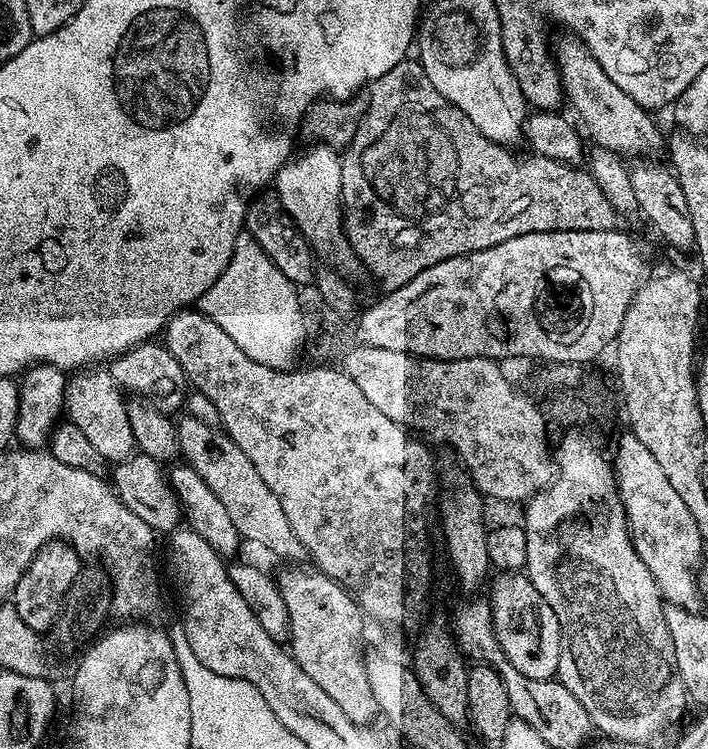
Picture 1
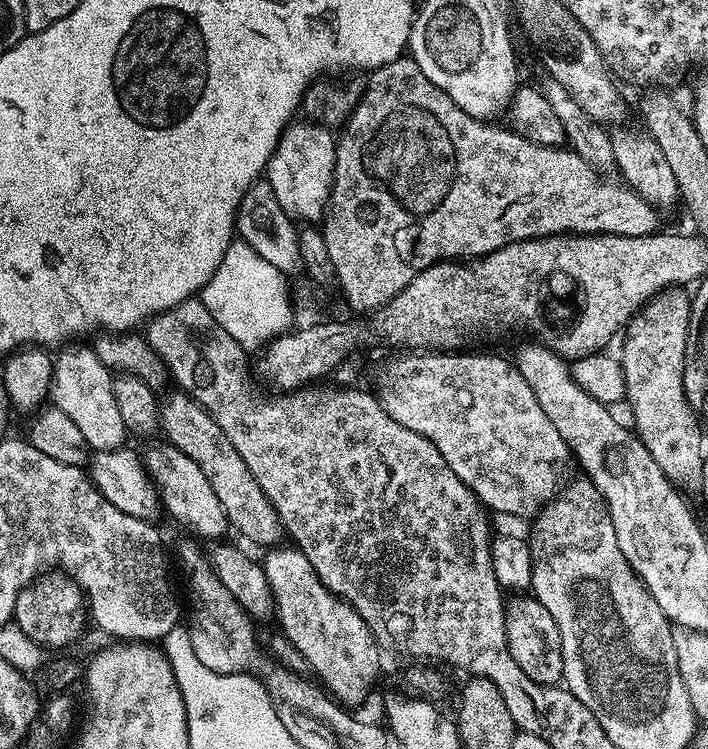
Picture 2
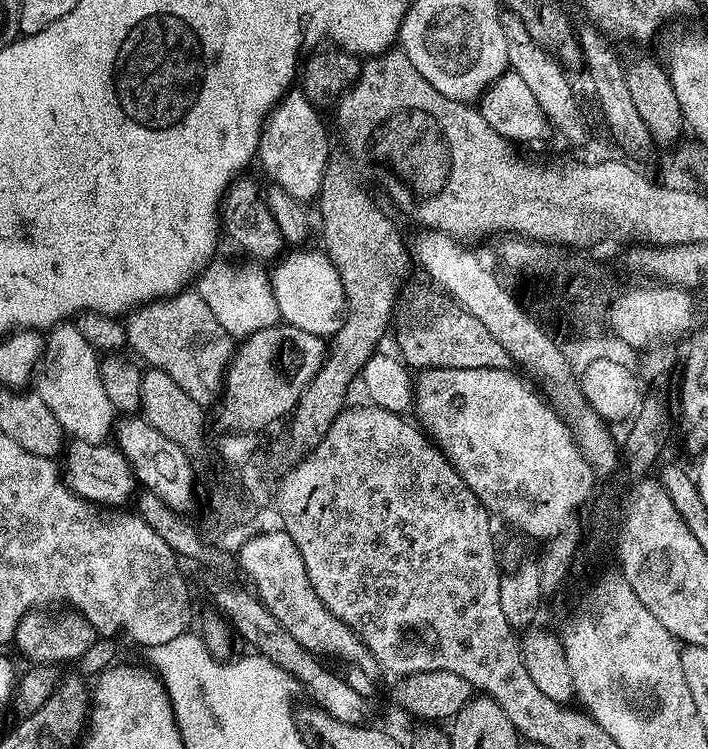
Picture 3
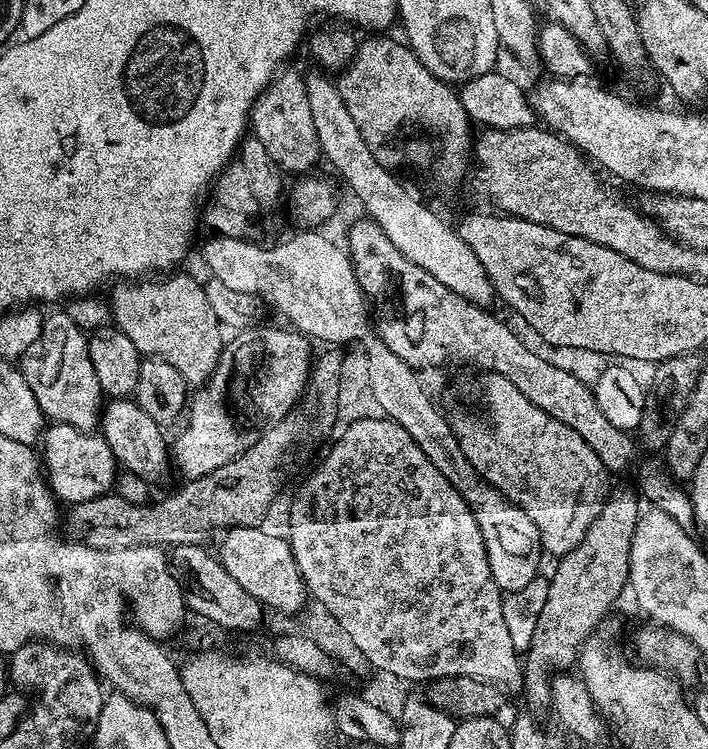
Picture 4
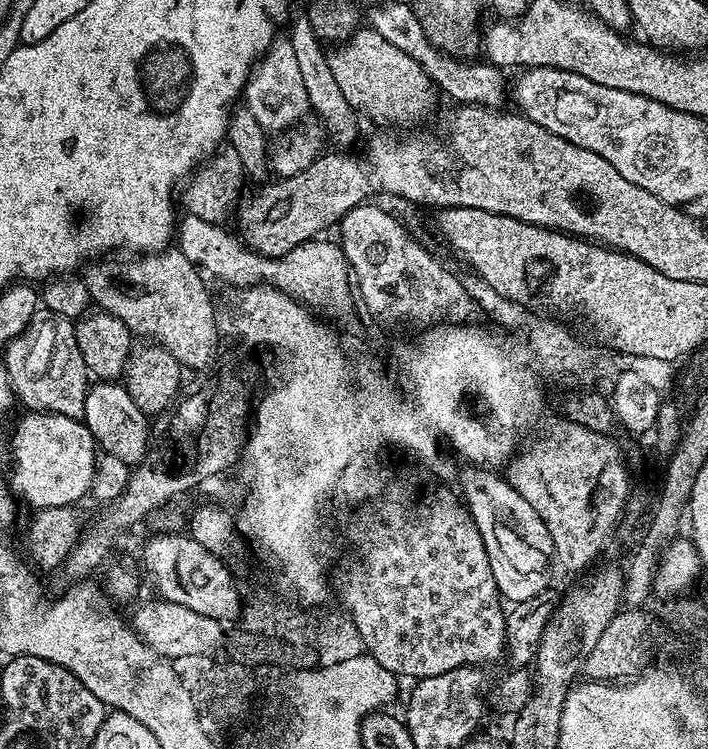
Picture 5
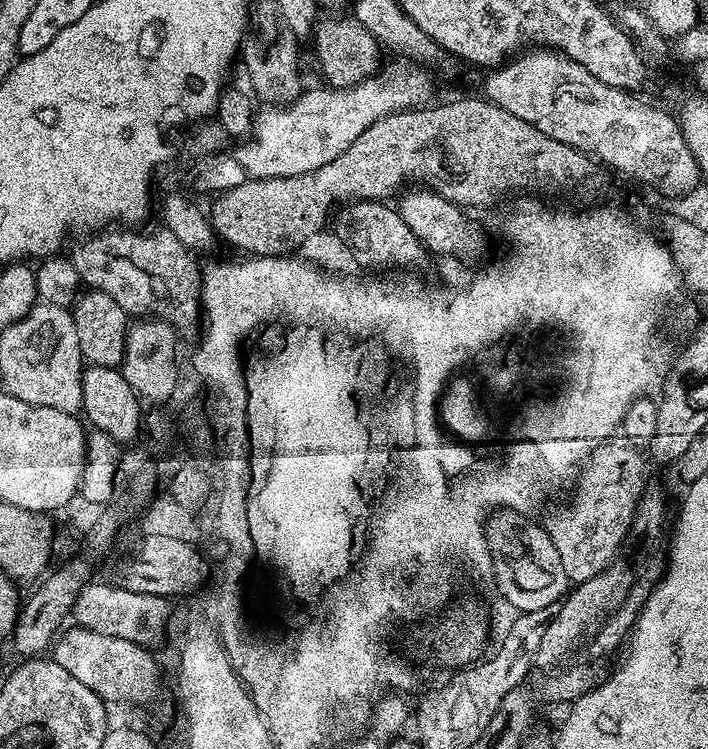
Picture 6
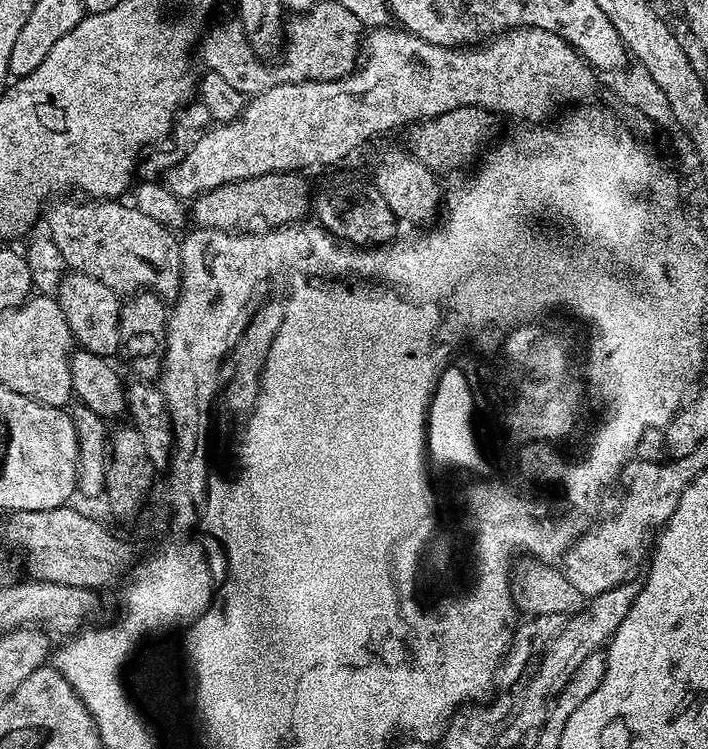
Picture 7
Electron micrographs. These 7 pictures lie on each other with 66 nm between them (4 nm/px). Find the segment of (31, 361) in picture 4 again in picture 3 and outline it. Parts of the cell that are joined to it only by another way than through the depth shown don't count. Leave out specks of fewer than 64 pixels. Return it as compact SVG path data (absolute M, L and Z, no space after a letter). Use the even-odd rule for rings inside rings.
M61 322L47 333L42 360L34 376L34 391L46 402L63 431L72 440L105 443L114 432L114 409L102 387L97 349L82 338L75 323Z

